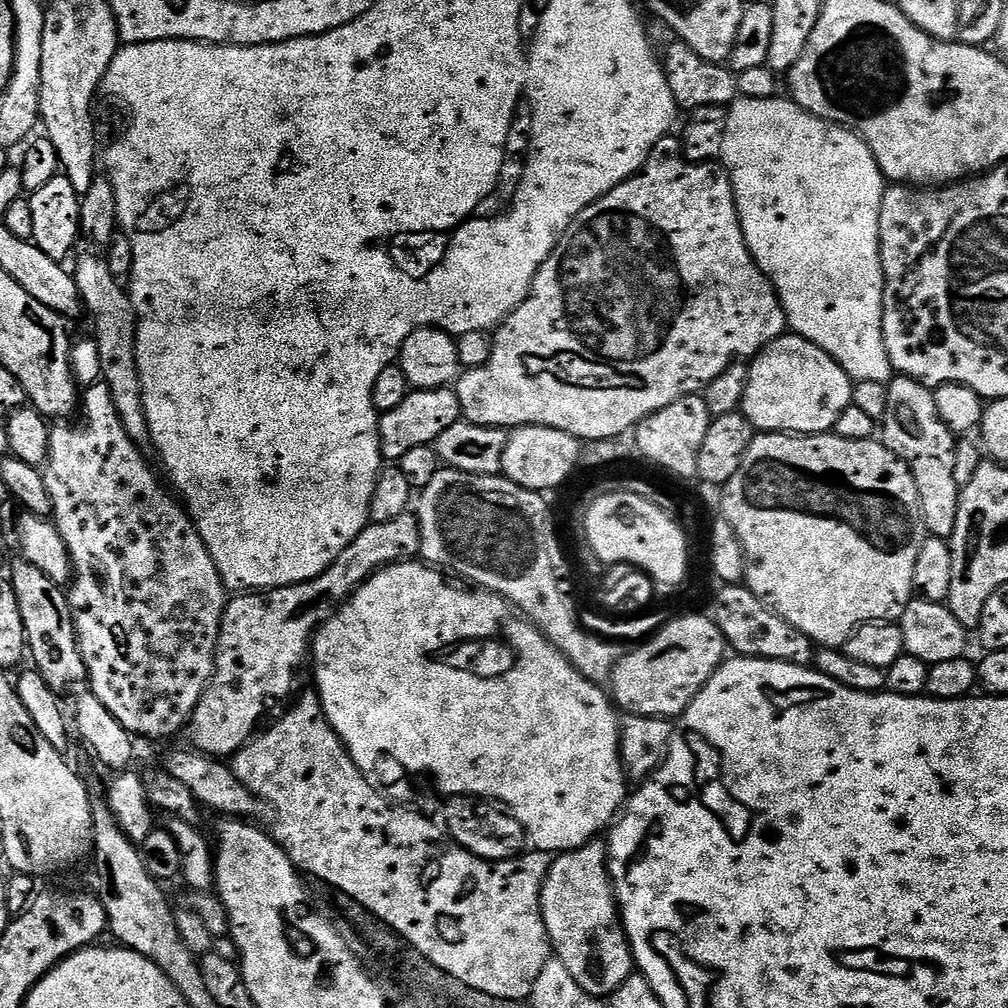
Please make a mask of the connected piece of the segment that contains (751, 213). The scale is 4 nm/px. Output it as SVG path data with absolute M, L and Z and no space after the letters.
M779 95L768 98L750 98L743 97L742 104L744 104L744 149L740 152L740 180L738 176L738 187L736 188L736 209L740 215L740 225L742 226L742 234L746 238L746 246L750 250L752 260L758 267L764 271L768 281L772 283L772 287L776 289L776 296L780 300L781 306L784 307L784 316L788 319L788 328L793 333L802 338L806 338L810 342L814 342L814 346L818 346L822 350L826 350L826 354L833 356L837 362L842 366L842 370L846 370L846 374L853 380L853 382L882 382L888 384L893 379L894 369L890 358L886 354L886 346L884 345L884 335L882 334L882 314L884 313L884 275L882 274L882 262L880 261L880 215L882 214L882 198L884 197L884 189L886 181L883 174L880 172L878 162L874 158L874 154L868 148L868 143L864 141L861 136L856 135L855 132L839 125L832 124L828 120L818 118L814 114L810 114L802 105L796 103L791 98L780 100Z

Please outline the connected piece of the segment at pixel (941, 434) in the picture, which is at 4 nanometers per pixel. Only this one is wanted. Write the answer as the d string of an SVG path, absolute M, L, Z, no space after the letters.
M901 375L888 384L882 442L912 469L927 535L951 537L954 522L958 518L961 489L954 478L957 437L946 426L946 422L942 422L933 389Z

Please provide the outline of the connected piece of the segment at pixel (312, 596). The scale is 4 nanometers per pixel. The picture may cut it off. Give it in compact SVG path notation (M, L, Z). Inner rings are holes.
M406 511L394 518L394 522L368 523L362 534L358 534L358 538L354 538L354 542L350 542L350 546L346 546L346 550L342 550L342 554L338 554L336 561L322 574L318 574L318 578L310 578L306 582L291 584L285 588L240 594L232 598L236 600L229 599L220 623L220 641L216 643L216 671L213 672L212 681L193 710L192 719L186 728L186 732L192 735L191 747L205 756L231 758L257 735L261 726L279 720L288 711L289 701L297 695L295 692L300 688L300 679L304 676L304 668L306 672L312 638L317 628L380 568L417 559L420 556L421 542L420 521L411 511Z

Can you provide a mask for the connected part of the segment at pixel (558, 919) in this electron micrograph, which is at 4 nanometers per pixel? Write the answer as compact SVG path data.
M603 839L591 840L586 846L559 853L553 859L544 880L544 889L540 892L540 909L555 959L560 960L570 974L574 974L574 982L578 982L586 994L597 998L611 997L622 986L622 982L633 975L632 945L624 933L620 905L616 903L616 890L608 874L608 846Z

